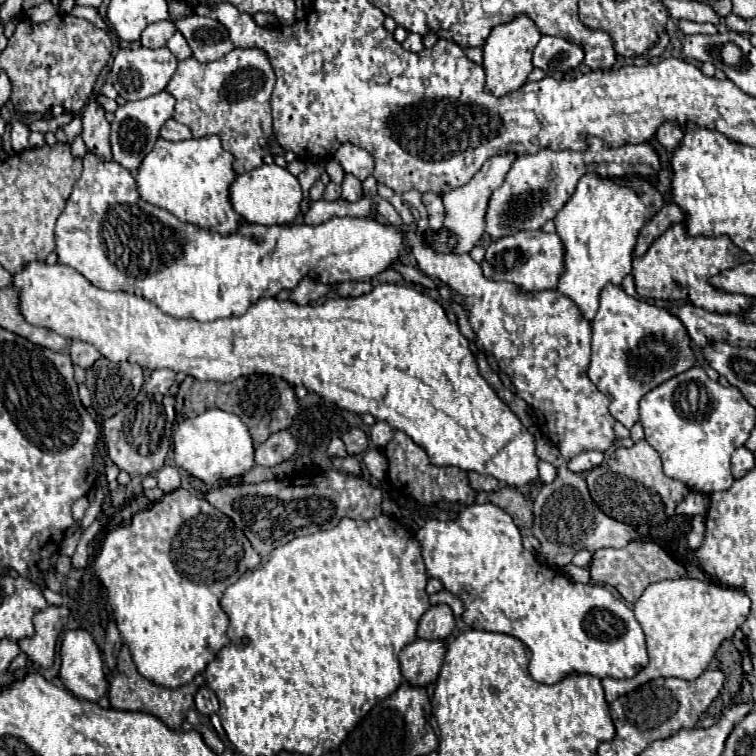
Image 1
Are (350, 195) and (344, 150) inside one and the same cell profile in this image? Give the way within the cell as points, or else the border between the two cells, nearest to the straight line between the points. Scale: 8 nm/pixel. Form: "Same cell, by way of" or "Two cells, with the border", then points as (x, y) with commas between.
Two cells, with the border (346, 174), (354, 175), (355, 177), (357, 177), (357, 179), (359, 179), (359, 181), (362, 182)

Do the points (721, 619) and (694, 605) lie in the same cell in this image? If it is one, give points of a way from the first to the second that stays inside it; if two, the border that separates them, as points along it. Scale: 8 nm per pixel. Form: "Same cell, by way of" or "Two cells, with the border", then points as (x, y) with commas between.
Same cell, by way of (706, 611)

